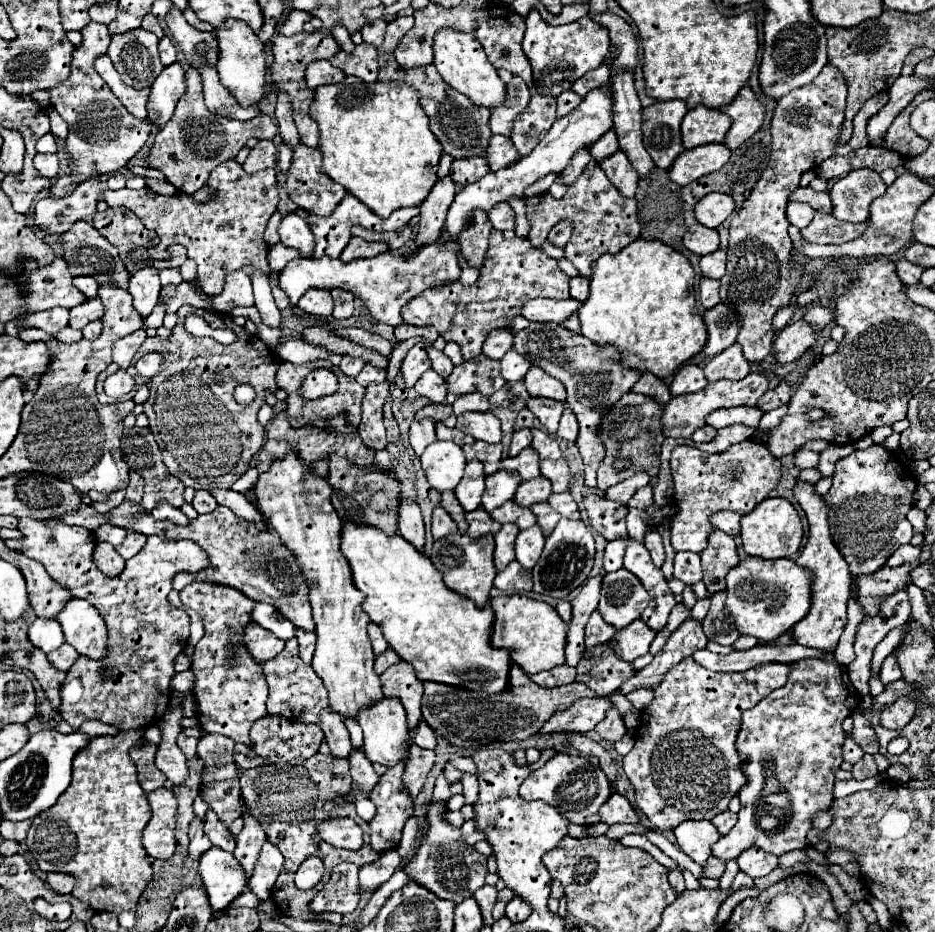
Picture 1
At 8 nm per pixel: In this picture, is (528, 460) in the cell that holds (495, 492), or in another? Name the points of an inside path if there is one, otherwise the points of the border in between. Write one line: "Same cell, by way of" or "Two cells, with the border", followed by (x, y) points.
Two cells, with the border (500, 469), (506, 470), (507, 472), (511, 471), (517, 473), (522, 481)

